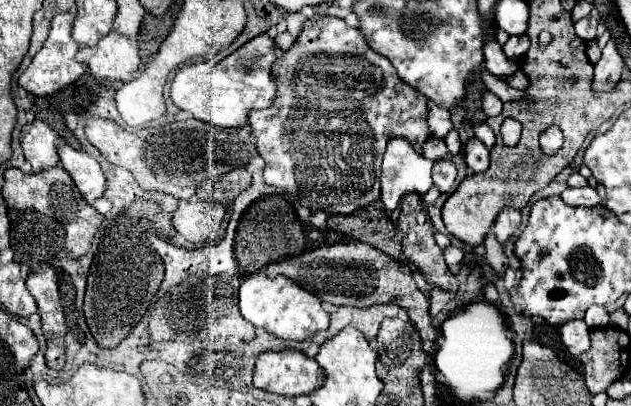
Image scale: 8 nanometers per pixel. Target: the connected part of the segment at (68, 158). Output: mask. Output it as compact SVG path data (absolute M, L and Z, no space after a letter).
M68 144L60 146L58 154L60 154L62 168L72 176L74 184L78 186L78 190L82 192L82 196L90 204L94 204L94 200L104 196L104 182L106 182L106 178L102 174L100 164L92 156L88 156L86 152L74 150Z

